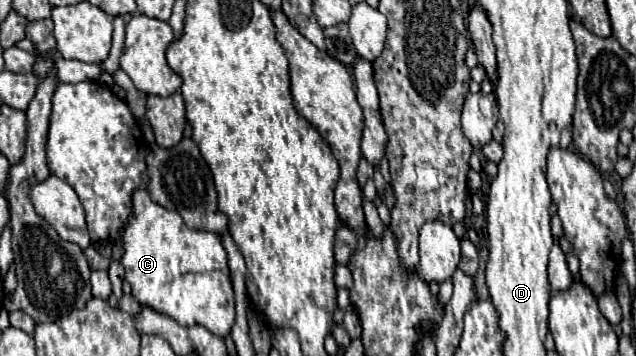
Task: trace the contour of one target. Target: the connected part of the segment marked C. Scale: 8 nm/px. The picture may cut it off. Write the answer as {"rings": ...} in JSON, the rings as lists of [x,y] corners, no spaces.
{"rings":[[[138,189],[132,197],[132,215],[124,227],[124,255],[120,259],[126,269],[126,281],[132,285],[132,295],[150,309],[172,317],[180,325],[202,325],[218,337],[228,337],[236,321],[236,303],[234,289],[230,281],[230,271],[226,265],[226,253],[220,243],[220,237],[210,231],[188,229],[182,217],[176,211],[168,211],[158,203],[152,203],[148,191]]]}

